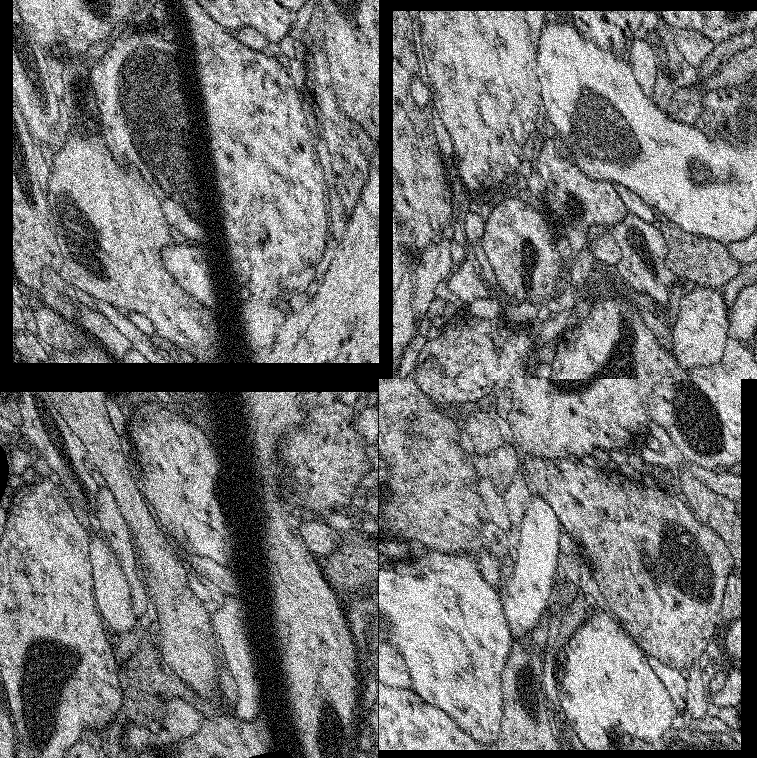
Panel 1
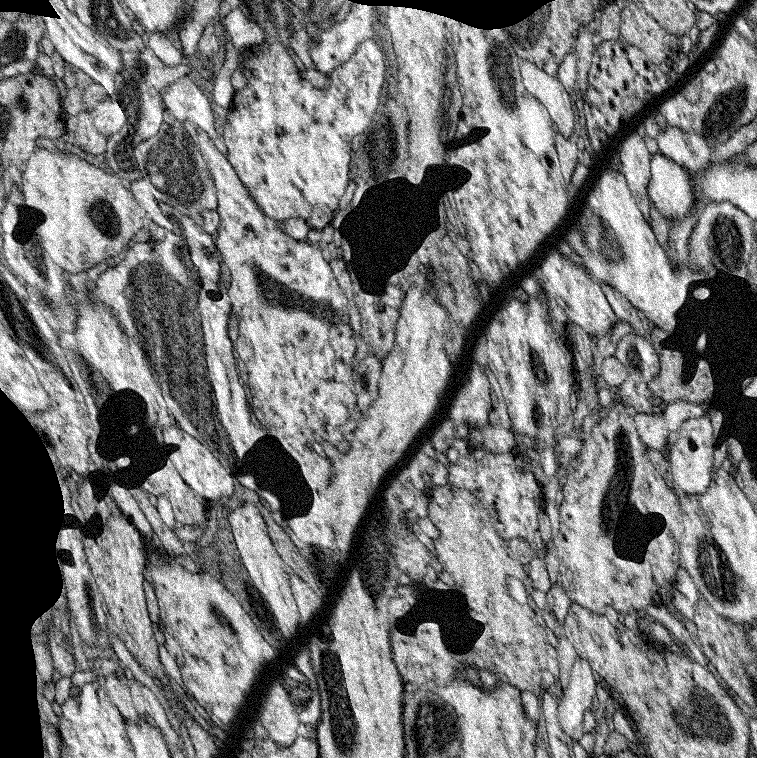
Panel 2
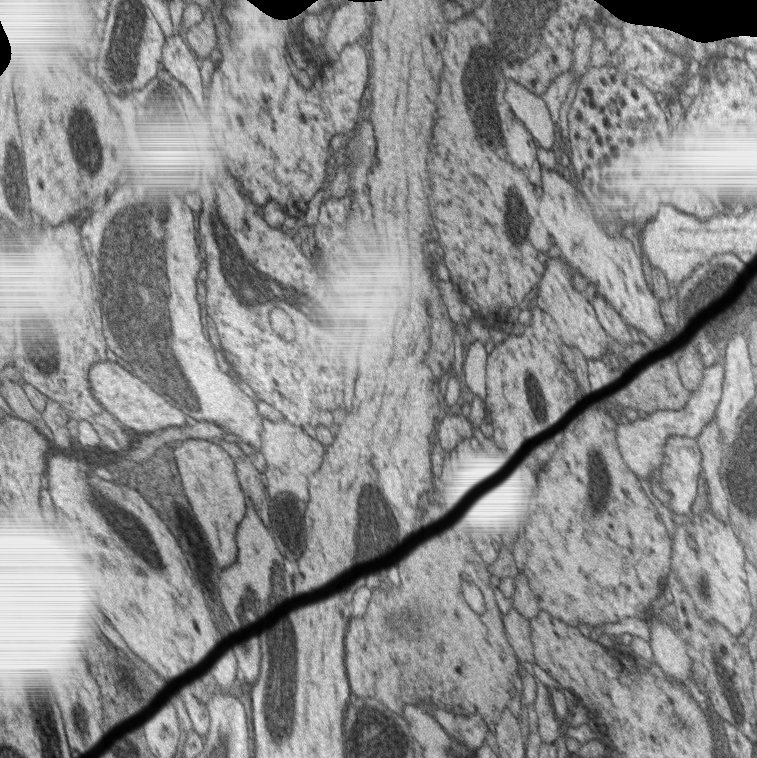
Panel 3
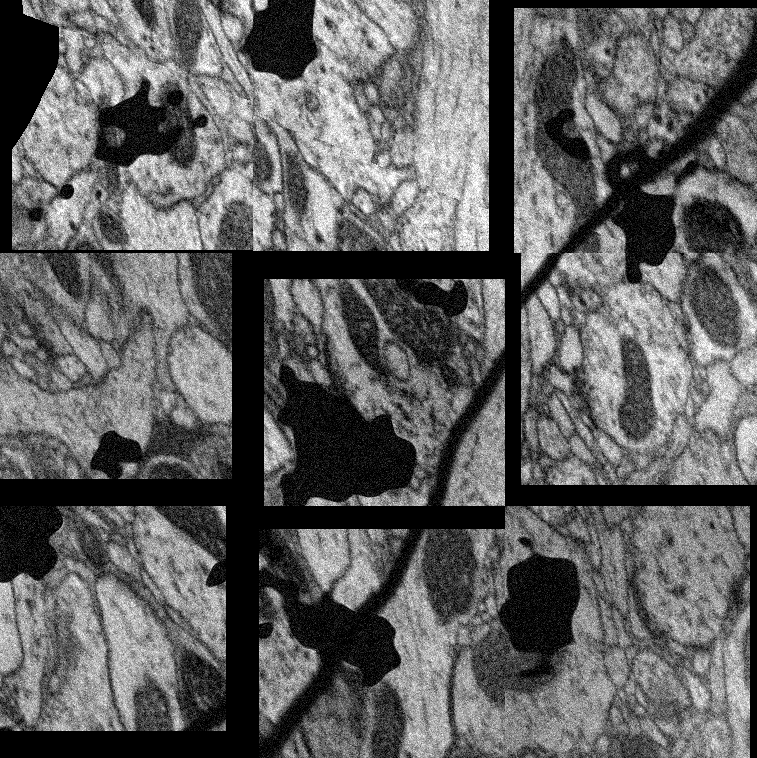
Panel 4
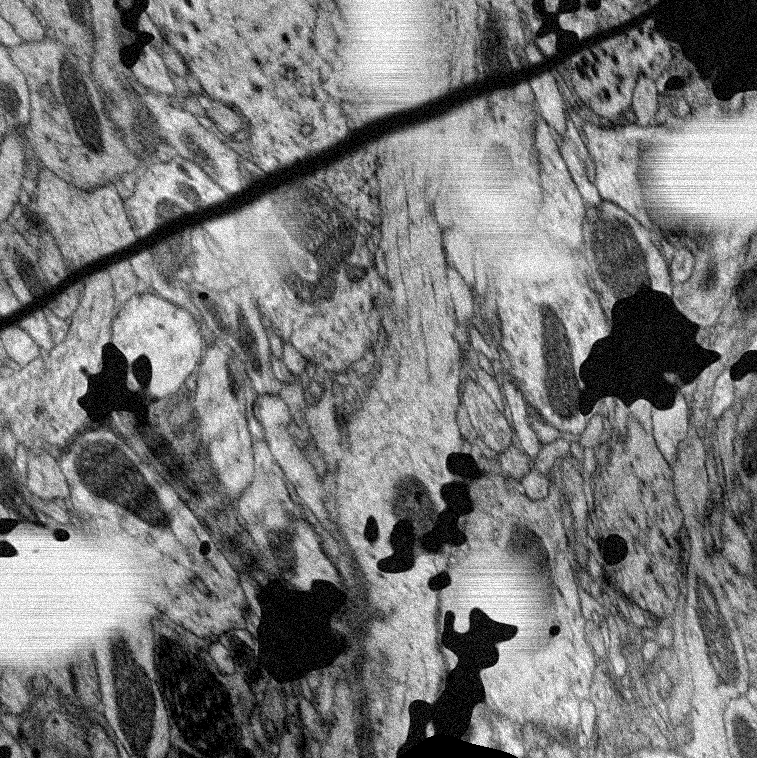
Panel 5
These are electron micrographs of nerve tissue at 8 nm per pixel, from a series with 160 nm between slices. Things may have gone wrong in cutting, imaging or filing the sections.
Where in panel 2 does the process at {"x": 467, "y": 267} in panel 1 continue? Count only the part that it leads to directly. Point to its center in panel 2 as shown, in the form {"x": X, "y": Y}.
{"x": 471, "y": 405}

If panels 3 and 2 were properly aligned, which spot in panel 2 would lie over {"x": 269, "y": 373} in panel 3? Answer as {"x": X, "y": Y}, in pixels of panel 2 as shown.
{"x": 290, "y": 398}

